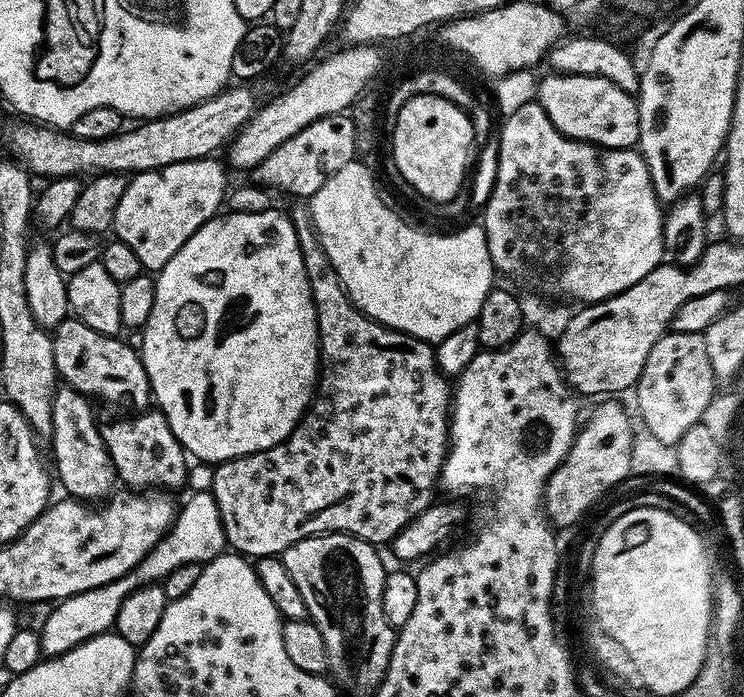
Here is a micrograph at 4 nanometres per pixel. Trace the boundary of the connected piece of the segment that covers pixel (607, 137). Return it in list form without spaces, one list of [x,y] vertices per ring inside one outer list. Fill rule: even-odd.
[[[554,71],[547,75],[539,77],[534,100],[539,111],[550,118],[562,135],[598,148],[635,149],[639,145],[640,105],[633,93],[622,91],[614,82],[601,76]]]

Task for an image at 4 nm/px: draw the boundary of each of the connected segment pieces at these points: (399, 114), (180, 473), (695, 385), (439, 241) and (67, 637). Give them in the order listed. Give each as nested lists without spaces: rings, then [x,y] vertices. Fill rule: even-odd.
[[[415,96],[401,103],[396,112],[396,125],[392,128],[391,163],[396,164],[399,179],[414,192],[425,196],[434,203],[446,203],[465,187],[464,175],[468,172],[468,163],[472,160],[474,130],[470,118],[454,102],[437,96]]]
[[[145,410],[121,416],[124,416],[121,420],[100,418],[96,421],[117,481],[132,490],[173,490],[182,487],[188,480],[190,457],[178,442],[174,430],[170,430],[170,422],[164,413]]]
[[[665,332],[658,342],[654,342],[654,350],[650,350],[646,366],[642,366],[636,388],[643,427],[660,442],[675,446],[690,426],[703,421],[704,411],[718,392],[718,381],[706,354],[704,333]]]
[[[359,162],[342,166],[342,170],[335,172],[325,182],[322,190],[318,190],[310,197],[310,215],[312,225],[316,227],[322,250],[326,250],[326,258],[330,258],[334,270],[338,270],[338,278],[348,292],[348,297],[352,299],[353,304],[371,320],[377,320],[379,324],[383,324],[386,328],[393,328],[395,332],[405,332],[406,335],[416,336],[419,340],[438,342],[442,338],[446,338],[446,334],[454,334],[454,330],[458,330],[458,326],[473,323],[476,317],[480,315],[482,302],[486,302],[489,292],[494,287],[492,259],[486,246],[486,234],[479,223],[472,224],[469,228],[462,229],[461,232],[448,232],[445,236],[440,232],[423,232],[420,228],[411,228],[394,209],[387,208],[384,205],[384,200],[380,197],[379,190],[376,189],[376,180],[372,177],[371,170],[366,165],[359,164]]]
[[[207,489],[194,493],[184,504],[181,503],[176,520],[167,535],[150,550],[138,566],[114,582],[104,583],[92,590],[83,591],[82,594],[68,596],[53,607],[49,620],[39,632],[41,653],[48,658],[60,656],[82,642],[109,631],[116,623],[121,602],[134,590],[162,582],[183,564],[208,563],[221,555],[226,547],[225,528],[222,526],[217,500]]]

